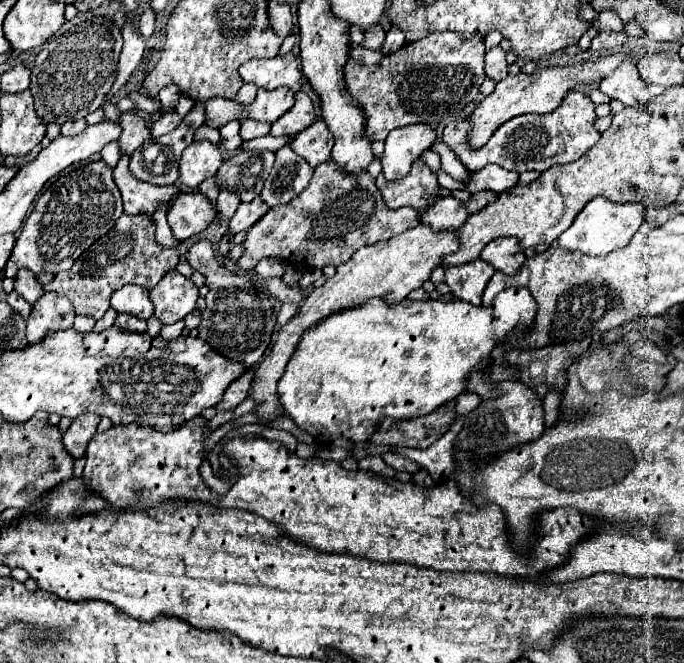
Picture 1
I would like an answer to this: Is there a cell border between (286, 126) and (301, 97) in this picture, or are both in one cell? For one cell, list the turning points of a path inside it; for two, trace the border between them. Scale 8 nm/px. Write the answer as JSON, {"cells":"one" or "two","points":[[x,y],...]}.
{"cells":"one","points":[[288,126]]}

